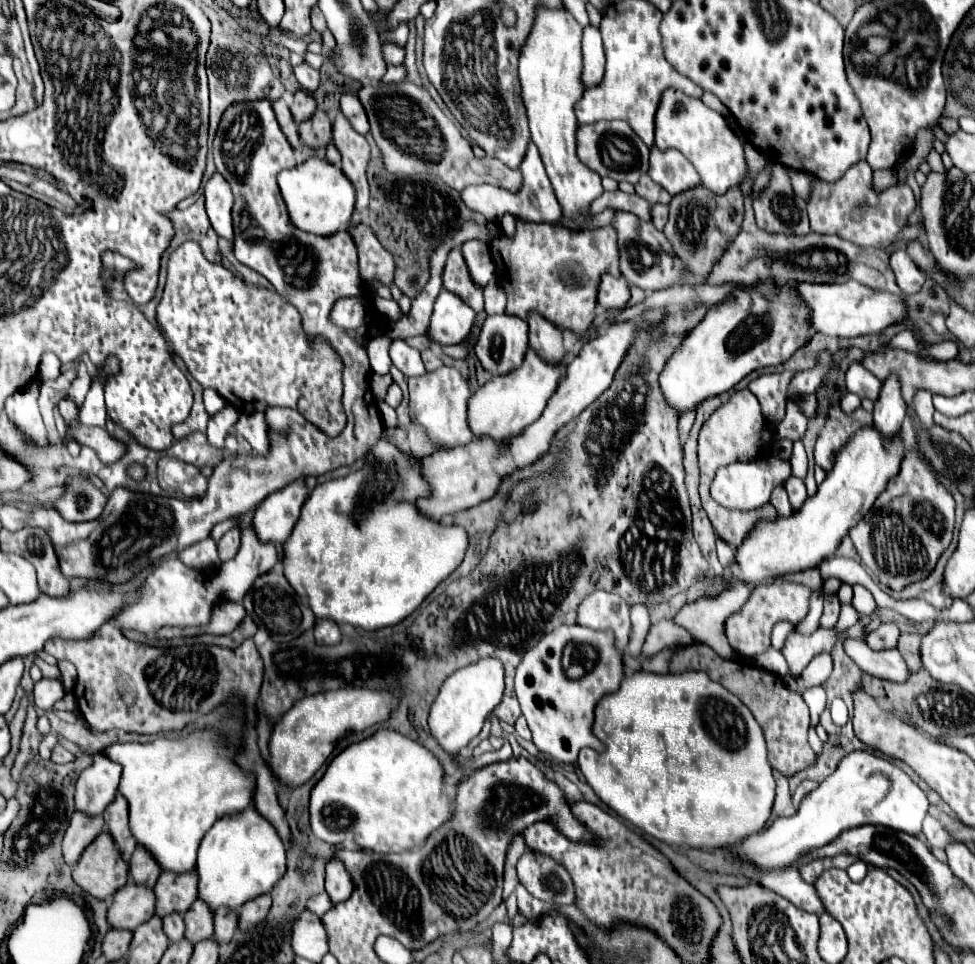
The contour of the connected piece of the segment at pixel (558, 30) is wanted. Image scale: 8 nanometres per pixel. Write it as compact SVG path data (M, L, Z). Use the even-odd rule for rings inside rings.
M538 6L534 26L520 48L518 74L522 84L522 102L526 106L532 142L538 146L546 174L552 182L556 198L566 218L578 224L588 222L588 206L598 198L604 188L600 176L594 174L576 156L576 130L578 120L574 116L574 104L584 92L582 86L582 28L574 16L562 8Z

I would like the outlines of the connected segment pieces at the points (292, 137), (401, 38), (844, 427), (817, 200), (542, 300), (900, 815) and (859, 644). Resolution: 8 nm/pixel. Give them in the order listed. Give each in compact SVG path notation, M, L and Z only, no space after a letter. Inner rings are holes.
M284 100L272 102L272 110L274 110L274 114L276 114L276 118L278 118L278 124L282 126L282 132L286 134L290 146L294 146L294 150L300 152L300 150L302 150L302 142L300 142L300 138L298 138L298 126L294 124L294 118L292 118L286 102L284 102Z
M402 22L402 26L398 26L396 30L392 30L390 34L382 34L384 42L394 42L398 46L404 46L408 40L408 22Z
M832 402L828 408L826 424L820 428L816 438L814 448L816 464L822 470L830 472L842 444L846 444L846 440L854 434L854 430L860 430L866 424L872 424L872 412L864 410L862 406L856 408L854 412L844 412L838 402Z
M866 160L858 166L852 166L844 178L834 184L822 180L812 182L812 192L806 200L810 228L818 234L836 234L844 240L854 242L856 246L882 248L888 250L898 236L898 232L908 224L910 212L916 210L916 198L906 184L894 184L886 190L876 192L872 188L872 168Z
M490 224L492 236L492 256L496 262L496 280L506 290L508 306L506 314L526 318L530 310L540 312L546 320L558 324L562 330L584 332L596 316L596 294L602 274L620 276L618 270L618 246L616 232L612 226L594 232L570 232L566 228L556 228L552 224L516 224L516 236L508 238L500 226Z
M854 750L842 758L838 768L816 788L816 792L810 792L802 800L794 816L778 818L764 832L748 836L744 844L734 848L734 852L742 860L748 860L760 868L776 870L796 862L800 856L814 848L830 844L840 832L862 824L884 824L906 834L918 834L922 830L926 812L928 798L906 772L902 772L886 758L864 750Z
M846 638L844 652L846 652L846 656L850 656L856 662L856 666L864 674L870 674L874 678L904 682L910 676L908 666L896 648L874 652L868 648L866 642L856 640L856 638Z

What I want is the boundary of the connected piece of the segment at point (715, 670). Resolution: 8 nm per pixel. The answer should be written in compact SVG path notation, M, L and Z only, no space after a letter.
M694 644L694 646L684 646L672 654L670 658L670 672L686 672L686 670L702 670L706 672L712 680L720 682L726 690L736 694L752 712L760 728L764 730L766 744L768 744L768 760L774 770L784 774L786 778L794 776L800 770L806 770L808 766L814 764L814 750L808 746L808 706L804 704L802 696L788 690L782 678L776 674L762 670L760 666L752 666L746 662L738 660L724 660L710 646L706 644Z

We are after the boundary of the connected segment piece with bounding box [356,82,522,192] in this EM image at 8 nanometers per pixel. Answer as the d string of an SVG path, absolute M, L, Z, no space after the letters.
M376 82L376 84L364 84L356 96L360 98L360 102L368 114L370 134L382 154L386 172L390 172L390 174L430 174L456 192L462 192L470 184L492 184L492 186L502 186L504 190L522 188L520 170L512 170L498 160L474 156L474 152L468 144L468 134L460 128L460 124L456 120L450 120L448 116L444 116L444 112L432 100L432 96L428 94L426 88L416 86L412 82L400 82L400 84Z

